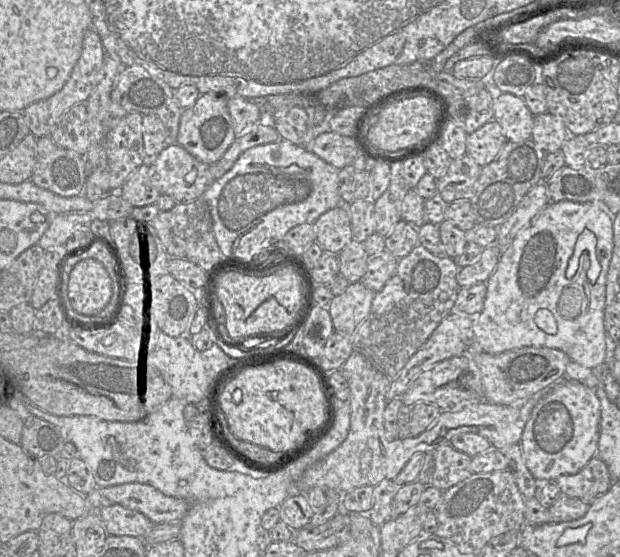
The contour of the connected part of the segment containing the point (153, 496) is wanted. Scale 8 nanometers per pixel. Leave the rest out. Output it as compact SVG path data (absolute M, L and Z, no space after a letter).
M136 482L96 487L86 497L93 511L119 504L144 514L154 524L181 521L189 510L185 500L167 496L151 485Z

